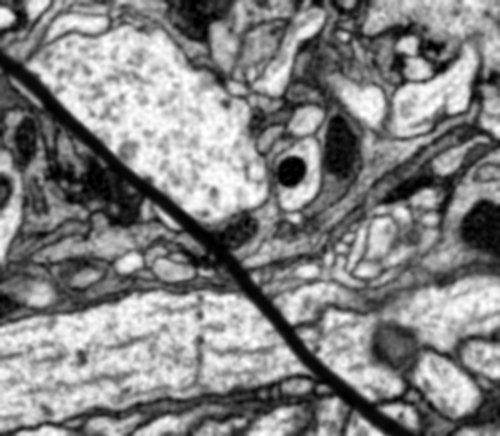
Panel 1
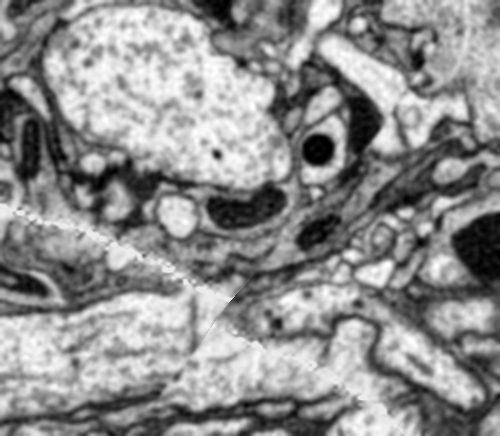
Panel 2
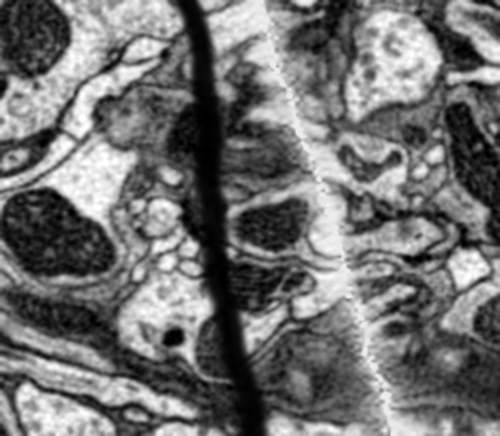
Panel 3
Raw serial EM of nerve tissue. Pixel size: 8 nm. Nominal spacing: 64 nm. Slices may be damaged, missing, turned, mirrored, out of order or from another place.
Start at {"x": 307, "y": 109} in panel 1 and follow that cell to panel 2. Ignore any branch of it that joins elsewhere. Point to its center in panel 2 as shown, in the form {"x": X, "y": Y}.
{"x": 329, "y": 98}

